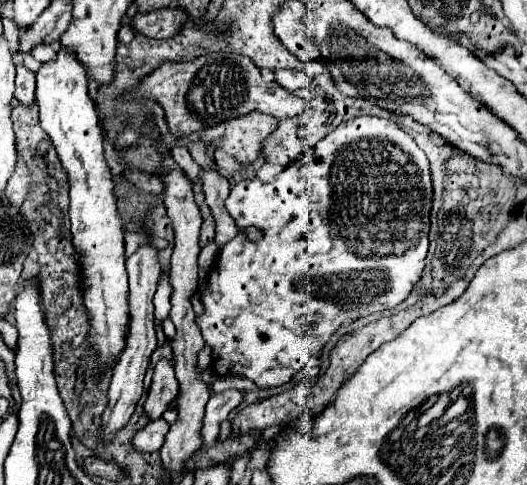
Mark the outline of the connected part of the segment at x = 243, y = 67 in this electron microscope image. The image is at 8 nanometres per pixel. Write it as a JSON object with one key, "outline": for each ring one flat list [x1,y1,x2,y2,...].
{"outline":[[206,54,192,62,166,62,152,74,148,74,140,88,138,98,154,98,164,110,170,132,174,136,186,136,206,126,214,126,234,116,242,116,248,112,264,112,274,116,276,120,286,120,300,116,308,110,308,102,300,96,284,90,276,82,264,82,258,68,252,60,238,54]]}

